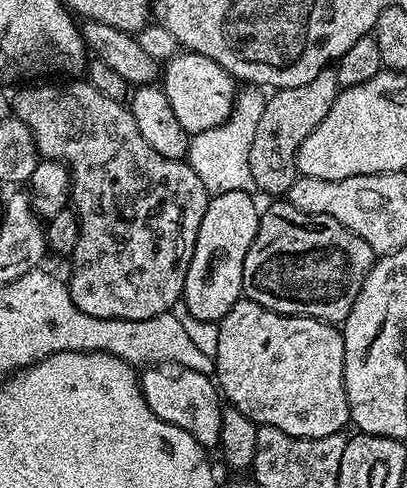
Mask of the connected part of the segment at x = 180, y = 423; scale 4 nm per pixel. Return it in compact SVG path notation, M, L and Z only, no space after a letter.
M162 363L145 368L138 377L140 390L150 411L174 427L182 427L205 450L212 451L219 446L222 431L222 397L207 373L190 371L178 363Z

